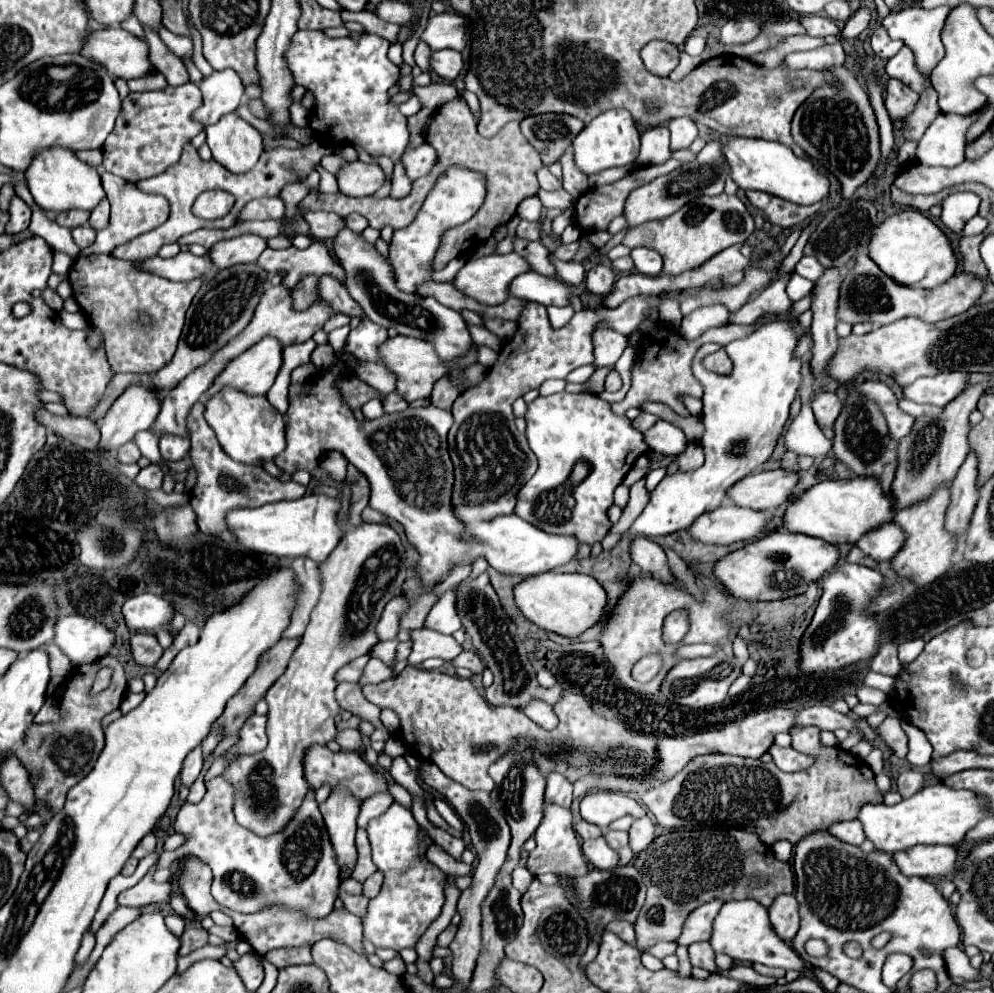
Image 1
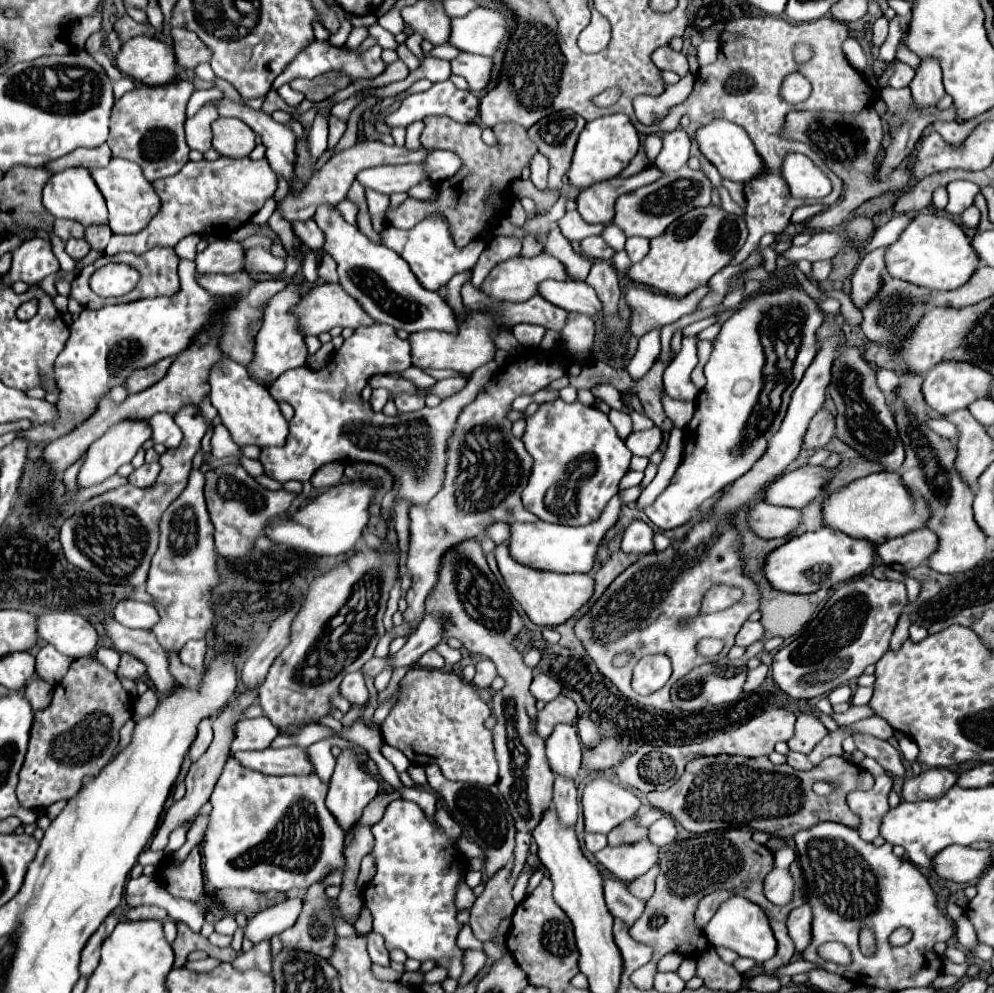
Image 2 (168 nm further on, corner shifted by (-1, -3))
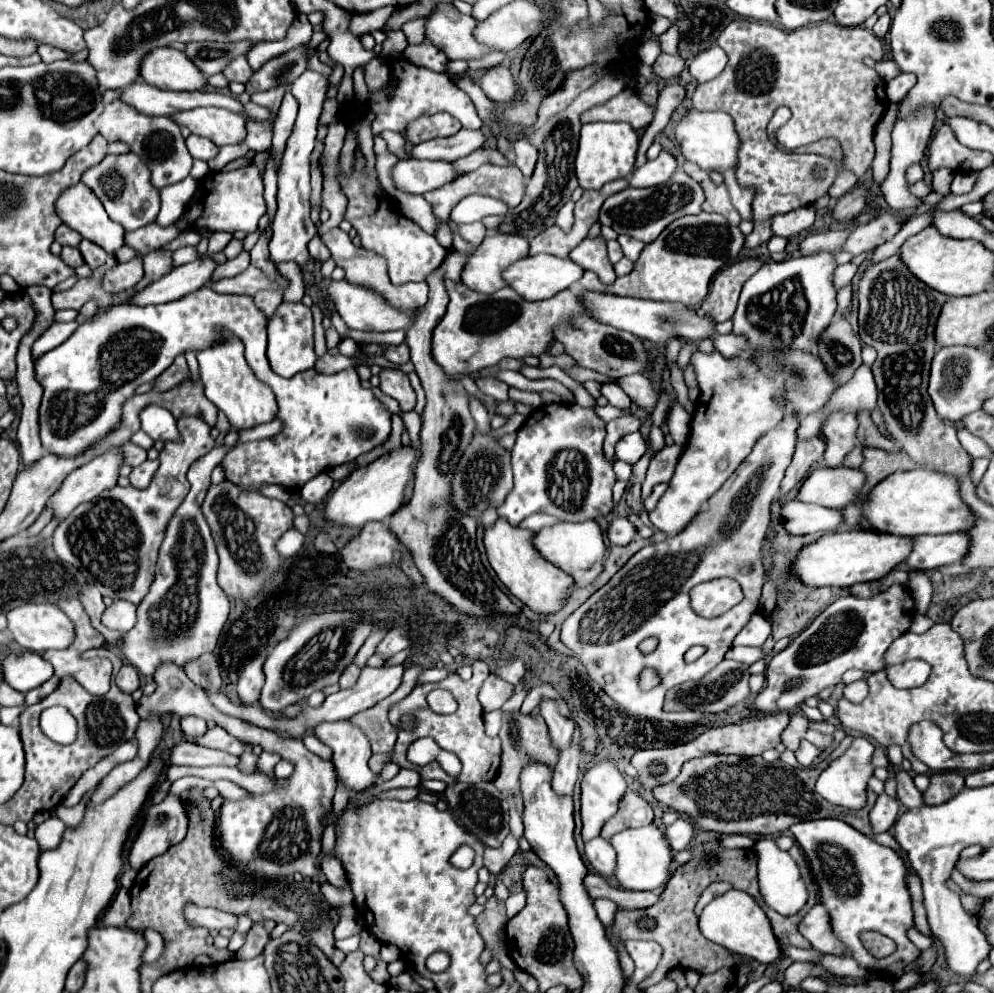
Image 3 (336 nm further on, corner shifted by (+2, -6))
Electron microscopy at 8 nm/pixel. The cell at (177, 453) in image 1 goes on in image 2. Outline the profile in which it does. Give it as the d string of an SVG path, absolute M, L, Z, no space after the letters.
M159 413L159 415L153 415L149 419L149 425L153 429L153 441L155 443L161 443L165 445L167 449L173 449L173 447L179 447L183 435L181 435L181 429L175 425L173 421L173 415L167 415L167 413Z

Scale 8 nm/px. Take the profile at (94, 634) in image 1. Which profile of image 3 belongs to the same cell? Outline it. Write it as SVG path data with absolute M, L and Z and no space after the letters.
M24 602L6 616L14 640L30 652L44 654L46 650L64 648L72 642L72 622L52 604Z

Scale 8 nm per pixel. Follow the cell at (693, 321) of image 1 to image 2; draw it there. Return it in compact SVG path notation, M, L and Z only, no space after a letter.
M697 335L683 337L683 347L671 361L671 365L663 373L663 385L671 399L679 401L695 401L697 389L693 387L689 375L697 365Z

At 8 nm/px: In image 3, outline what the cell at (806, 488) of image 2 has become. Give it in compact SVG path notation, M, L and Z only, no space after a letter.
M818 468L802 484L798 500L828 508L844 508L858 500L866 474L854 468Z

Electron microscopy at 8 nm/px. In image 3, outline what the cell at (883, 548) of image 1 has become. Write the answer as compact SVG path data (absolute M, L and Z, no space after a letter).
M964 532L942 536L916 536L914 550L906 566L916 570L930 570L946 564L956 564L966 558L970 550L970 536Z

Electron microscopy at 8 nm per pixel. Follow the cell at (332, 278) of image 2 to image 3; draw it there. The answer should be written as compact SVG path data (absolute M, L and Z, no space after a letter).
M314 236L310 242L308 242L308 250L310 250L310 256L316 258L318 262L324 262L330 258L330 250L326 248L326 244L322 242L320 236Z

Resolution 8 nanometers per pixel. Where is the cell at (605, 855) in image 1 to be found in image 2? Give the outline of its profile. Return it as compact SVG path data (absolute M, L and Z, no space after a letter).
M647 839L635 845L605 847L595 853L595 859L617 879L629 881L647 873L659 859L659 849Z

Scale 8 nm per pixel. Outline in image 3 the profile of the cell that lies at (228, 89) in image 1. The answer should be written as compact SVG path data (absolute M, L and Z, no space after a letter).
M192 134L192 136L186 140L186 146L188 146L192 158L204 160L204 162L216 158L216 154L218 154L218 150L220 150L218 146L214 146L212 140L202 138L202 136L196 136L196 134Z

